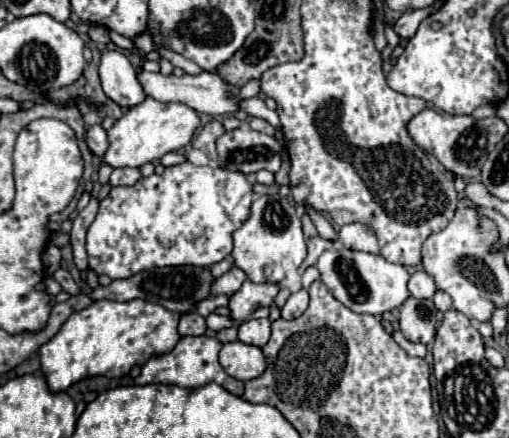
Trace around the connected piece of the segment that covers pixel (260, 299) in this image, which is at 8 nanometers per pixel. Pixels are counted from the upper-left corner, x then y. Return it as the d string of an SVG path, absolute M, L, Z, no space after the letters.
M243 281L241 289L229 297L229 319L233 319L235 323L247 321L255 309L271 307L277 293L279 285Z

